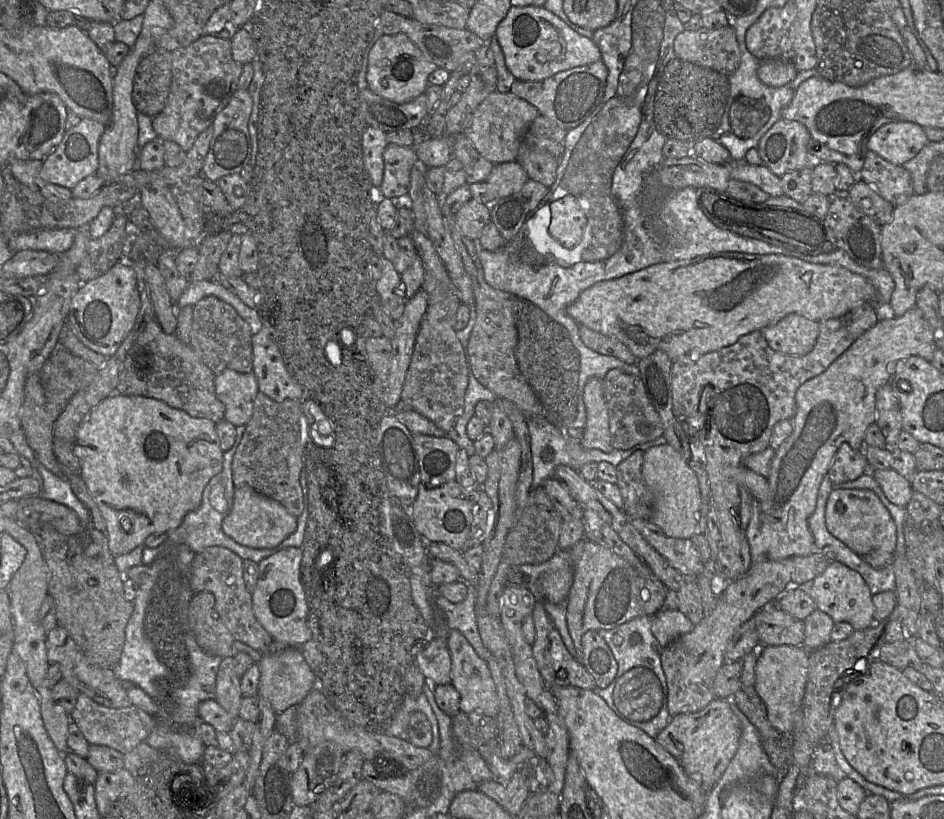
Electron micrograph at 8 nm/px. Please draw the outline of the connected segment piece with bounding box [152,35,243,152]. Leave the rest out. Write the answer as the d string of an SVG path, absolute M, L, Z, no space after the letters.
M202 35L191 44L172 53L172 82L165 107L152 117L158 139L177 143L185 152L199 134L212 126L216 115L239 88L242 66L232 57L231 43L216 35Z

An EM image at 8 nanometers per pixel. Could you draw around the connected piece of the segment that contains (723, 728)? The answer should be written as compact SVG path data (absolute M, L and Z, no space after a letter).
M715 698L704 709L671 717L656 741L673 755L686 774L704 791L710 792L735 756L741 735L738 717L727 699Z

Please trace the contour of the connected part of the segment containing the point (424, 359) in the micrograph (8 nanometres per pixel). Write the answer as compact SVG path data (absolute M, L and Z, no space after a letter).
M455 292L428 306L416 336L409 366L402 385L400 400L404 409L413 409L448 432L463 412L468 385L464 351L454 329L460 300Z

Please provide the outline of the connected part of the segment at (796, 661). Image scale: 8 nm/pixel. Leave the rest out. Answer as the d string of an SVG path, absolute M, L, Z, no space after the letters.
M766 646L758 655L755 691L764 702L771 725L784 734L792 733L795 714L802 707L808 681L809 653L802 646Z

